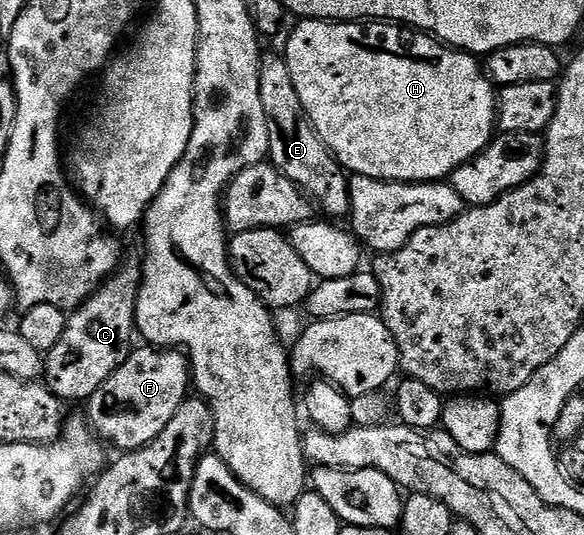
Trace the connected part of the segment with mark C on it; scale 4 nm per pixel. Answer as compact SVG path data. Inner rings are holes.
M127 256L98 286L92 297L67 316L64 335L60 335L60 343L56 343L56 347L52 347L50 352L45 354L44 384L50 388L52 395L59 397L63 403L89 401L90 396L121 367L122 362L132 352L130 340L136 337L134 313L138 310L138 286L142 284L142 263L137 256L129 257Z

